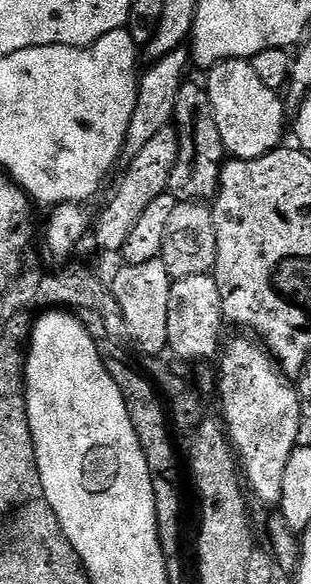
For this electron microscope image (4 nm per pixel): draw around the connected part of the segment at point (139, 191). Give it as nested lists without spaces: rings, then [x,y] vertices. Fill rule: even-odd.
[[[173,126],[160,129],[160,133],[154,134],[152,138],[125,164],[126,172],[114,191],[114,196],[106,203],[106,208],[96,215],[96,222],[92,227],[92,239],[95,239],[106,251],[121,252],[124,241],[128,241],[128,233],[136,226],[138,220],[148,205],[156,201],[156,197],[167,194],[172,169],[176,165],[176,157],[180,149],[178,132]]]

